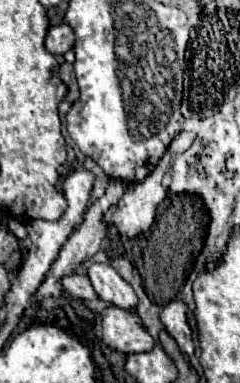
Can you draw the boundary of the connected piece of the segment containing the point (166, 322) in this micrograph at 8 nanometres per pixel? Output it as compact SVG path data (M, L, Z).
M173 300L165 304L161 312L161 322L165 330L177 340L179 348L191 358L195 352L195 344L193 344L193 330L187 320L187 304L183 300Z

